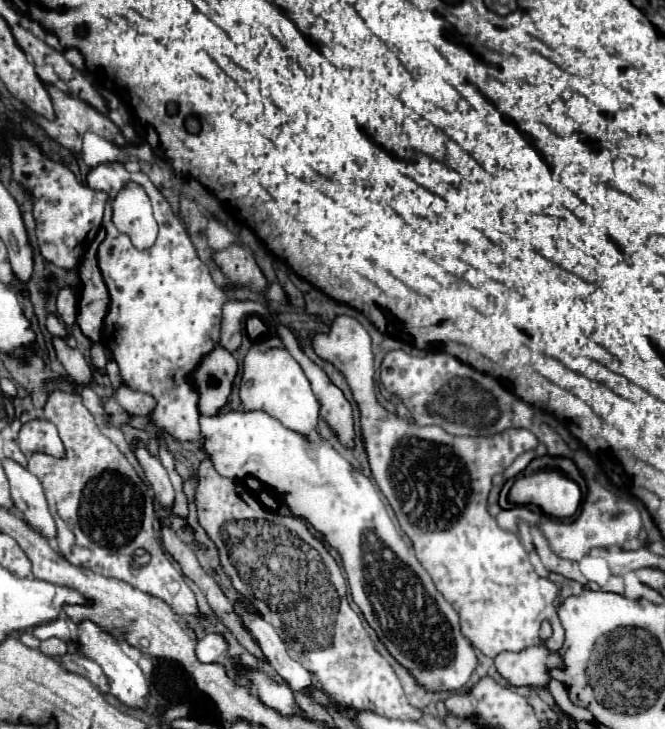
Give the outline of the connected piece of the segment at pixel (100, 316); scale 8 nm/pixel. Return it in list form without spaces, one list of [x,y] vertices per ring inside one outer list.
[[[103,227],[99,230],[94,241],[85,250],[85,257],[79,265],[81,275],[81,299],[79,299],[79,317],[77,325],[83,335],[87,335],[93,343],[101,343],[101,329],[105,321],[105,313],[109,309],[109,291],[105,289],[105,281],[101,277],[97,261],[98,247],[106,237]]]

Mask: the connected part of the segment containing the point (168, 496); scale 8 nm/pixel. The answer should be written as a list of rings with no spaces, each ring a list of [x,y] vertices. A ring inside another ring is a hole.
[[[135,439],[133,441],[133,451],[135,451],[135,457],[139,459],[143,471],[145,471],[145,477],[147,481],[151,483],[153,487],[153,493],[155,493],[155,499],[167,507],[175,501],[175,491],[173,491],[173,485],[169,481],[169,475],[163,467],[163,463],[159,461],[157,455],[153,455],[147,445],[141,441],[141,439]]]

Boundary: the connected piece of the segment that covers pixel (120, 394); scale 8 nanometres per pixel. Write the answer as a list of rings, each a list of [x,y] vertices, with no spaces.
[[[121,387],[117,391],[117,403],[127,411],[127,413],[135,413],[141,417],[149,417],[157,405],[157,401],[141,391],[133,391],[127,387]]]

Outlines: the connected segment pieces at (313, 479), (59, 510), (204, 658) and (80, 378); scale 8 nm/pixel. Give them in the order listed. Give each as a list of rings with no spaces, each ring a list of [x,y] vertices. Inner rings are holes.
[[[227,411],[213,417],[201,415],[199,425],[203,451],[213,461],[213,467],[219,475],[231,479],[243,479],[245,475],[251,475],[261,483],[267,483],[283,497],[285,505],[295,517],[307,521],[325,537],[329,547],[341,555],[353,601],[359,605],[363,617],[375,629],[385,649],[413,675],[417,685],[429,693],[461,691],[477,667],[475,649],[459,631],[457,611],[435,589],[429,573],[417,561],[413,549],[409,549],[401,539],[371,479],[353,469],[353,465],[327,441],[317,443],[315,439],[305,439],[303,435],[285,429],[265,411]]]
[[[53,391],[43,407],[43,415],[59,429],[67,455],[65,459],[55,459],[38,453],[28,464],[31,464],[30,470],[41,481],[45,481],[45,497],[49,499],[57,517],[63,521],[59,523],[57,531],[59,553],[77,567],[125,581],[135,589],[165,601],[177,615],[205,619],[205,613],[201,613],[197,607],[191,587],[171,565],[155,539],[155,511],[149,487],[137,477],[135,469],[117,449],[117,445],[99,431],[93,415],[83,407],[81,397],[67,391]],[[44,457],[45,473],[41,471],[42,467],[38,467],[39,464],[42,466]],[[137,549],[145,549],[151,555],[151,561],[145,565],[135,565]]]
[[[209,633],[197,643],[195,653],[201,663],[213,663],[225,649],[227,649],[227,641],[219,633]]]
[[[55,337],[53,339],[53,345],[55,345],[55,351],[57,351],[57,357],[59,361],[63,363],[65,371],[69,373],[69,377],[77,383],[77,385],[89,385],[93,381],[93,369],[91,365],[87,363],[87,359],[83,357],[83,353],[79,349],[71,349],[65,339],[59,339]]]

